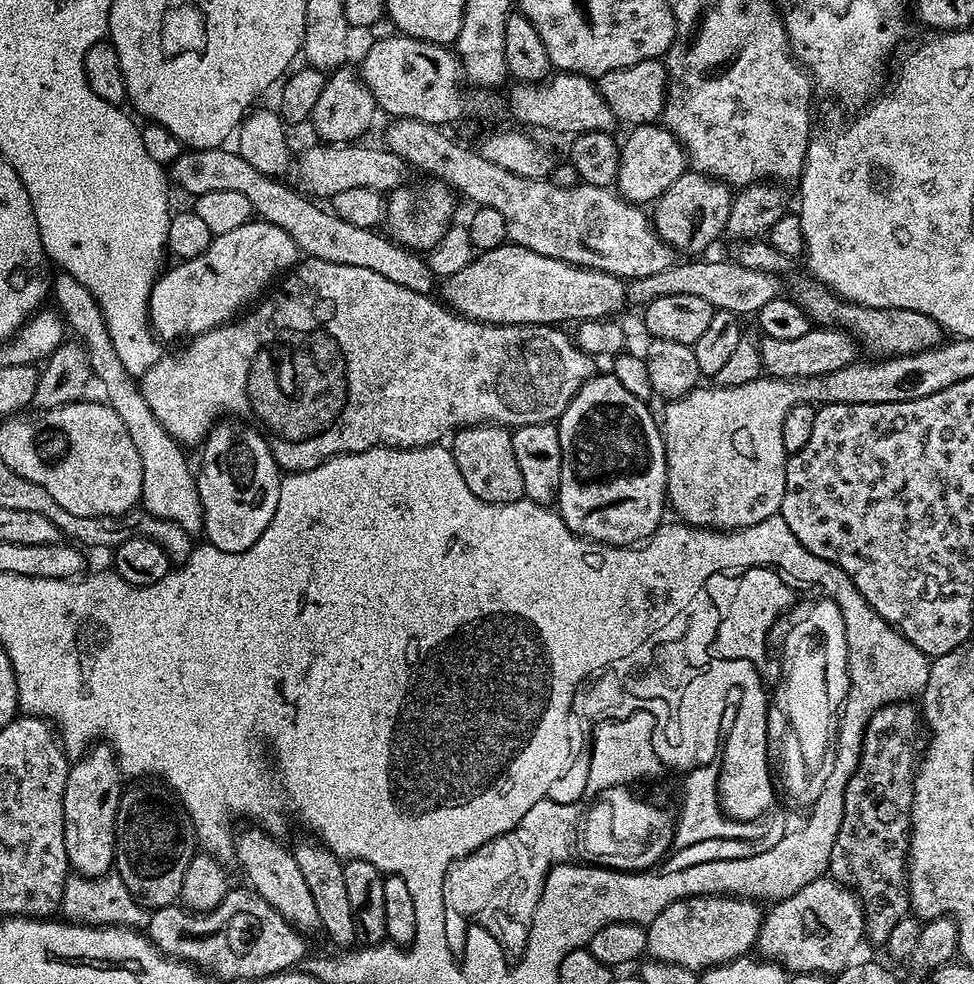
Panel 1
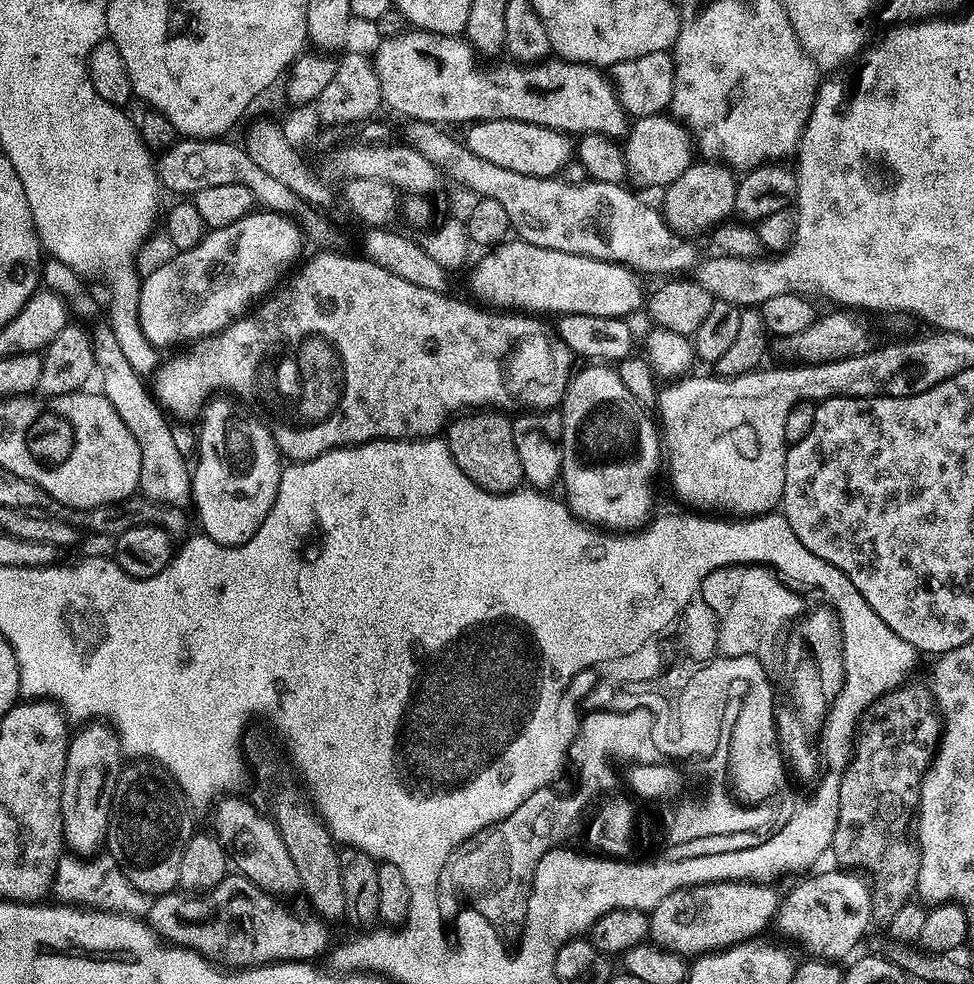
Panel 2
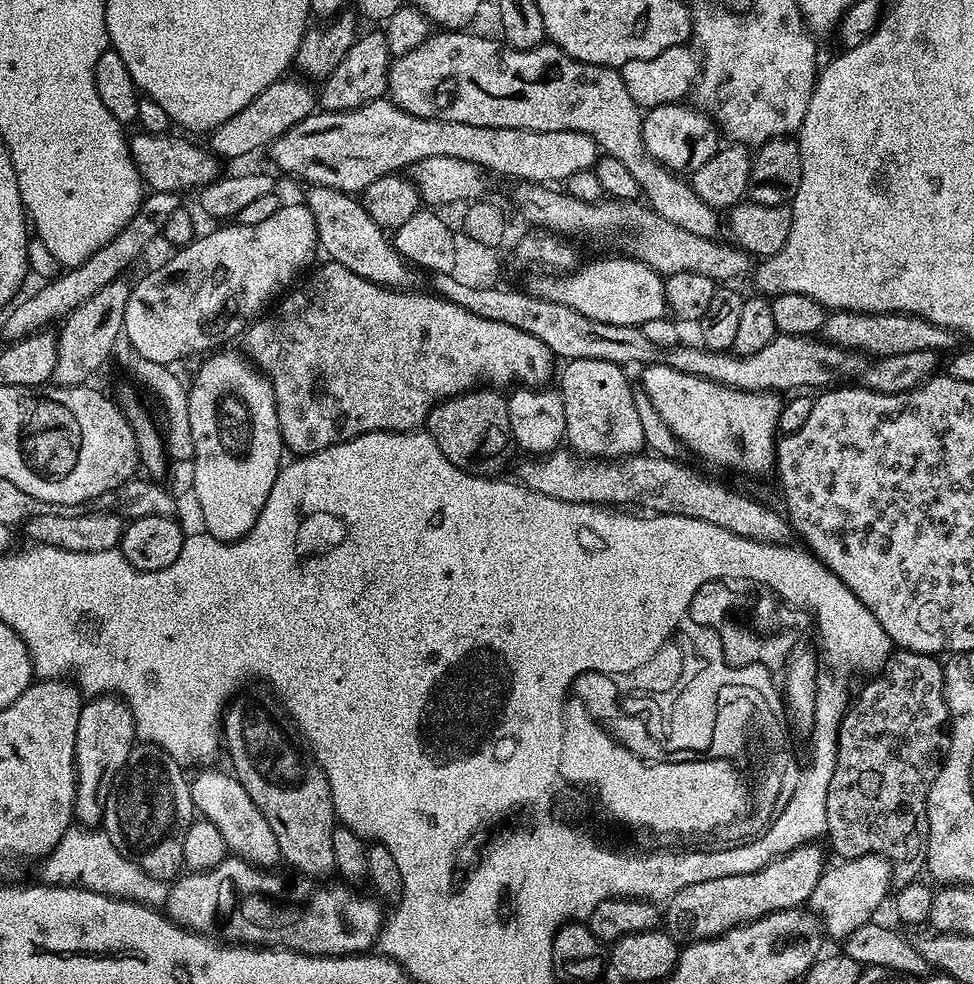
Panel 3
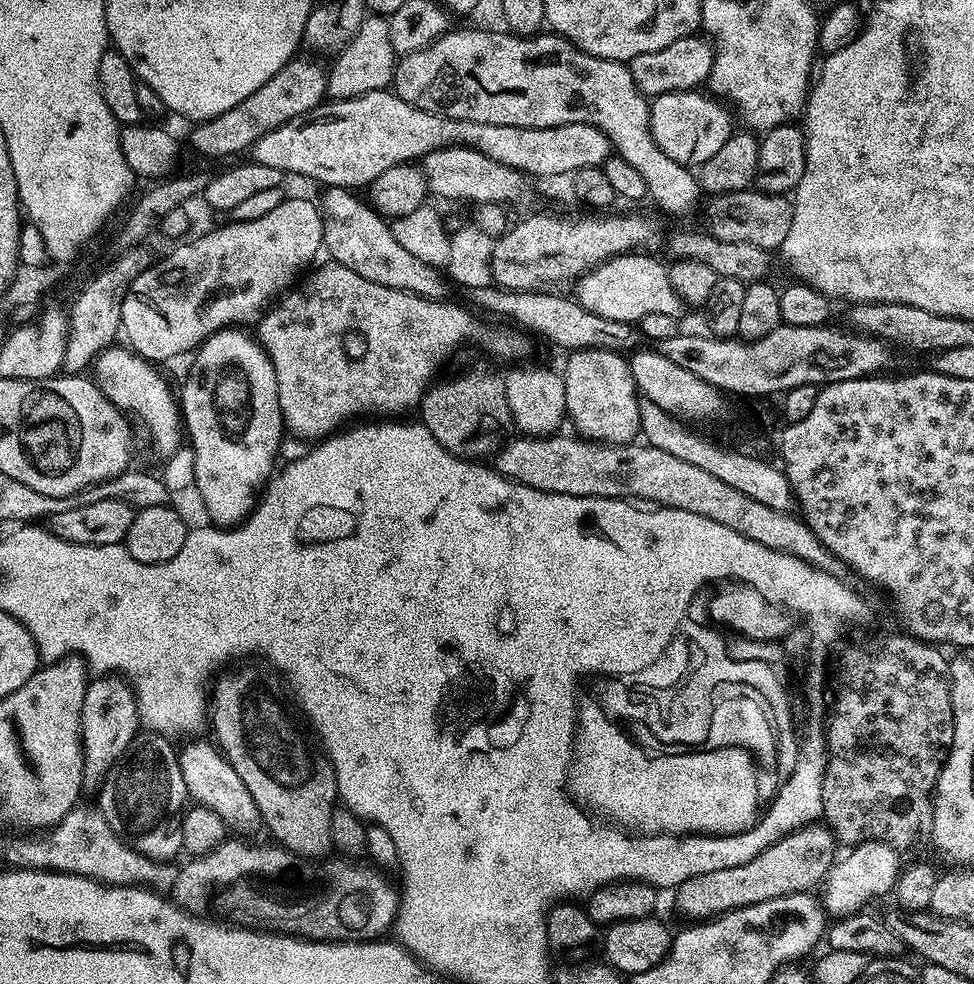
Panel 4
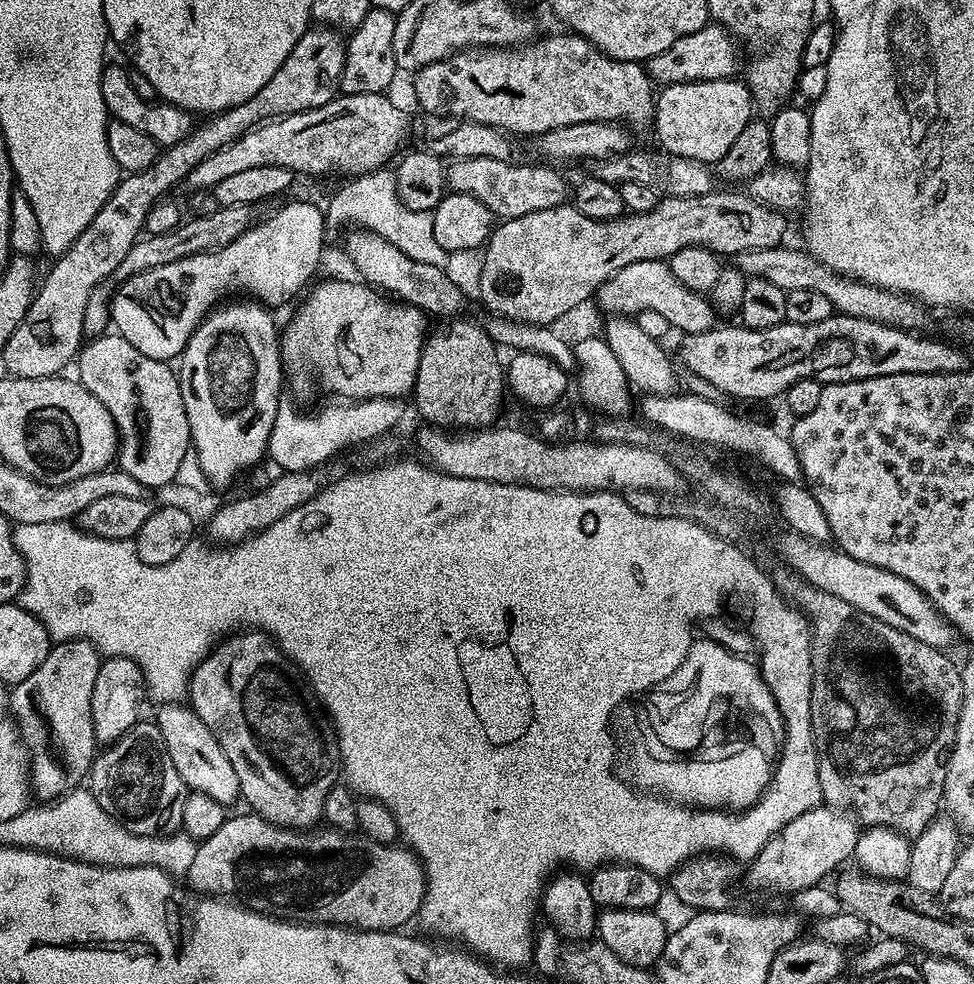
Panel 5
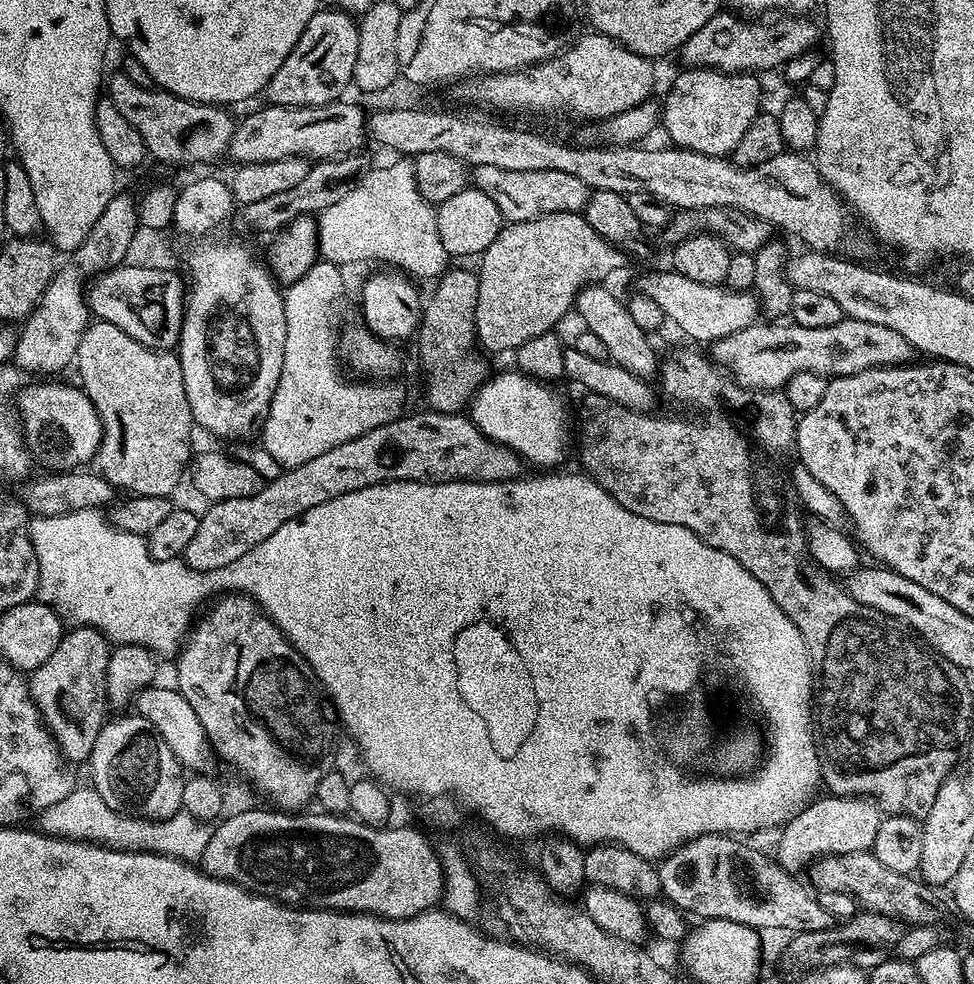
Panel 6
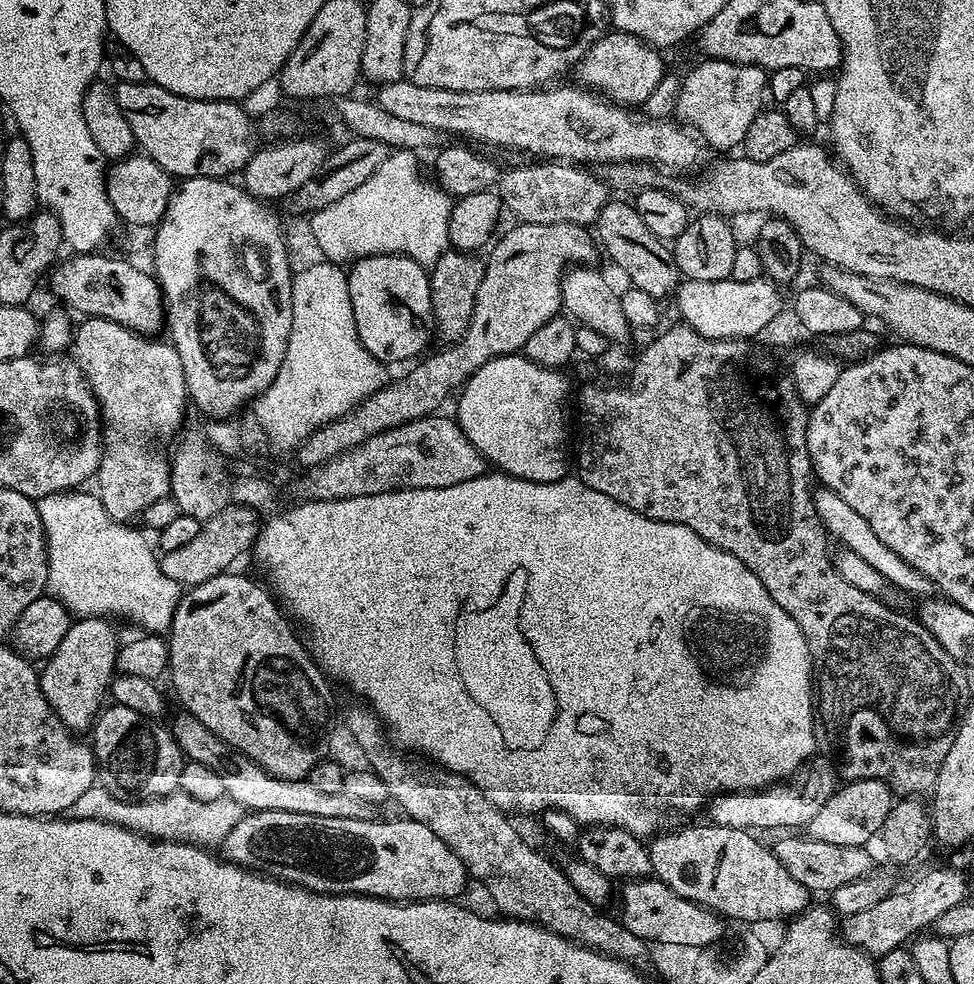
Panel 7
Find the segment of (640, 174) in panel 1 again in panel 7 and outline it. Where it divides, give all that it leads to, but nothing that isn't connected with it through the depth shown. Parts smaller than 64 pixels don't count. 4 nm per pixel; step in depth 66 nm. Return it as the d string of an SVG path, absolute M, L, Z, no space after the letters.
M711 58L701 61L688 73L683 73L675 115L685 125L695 129L702 140L704 135L710 147L739 149L746 138L746 130L750 130L750 122L754 122L754 118L765 107L769 73L756 64L735 64L729 60Z

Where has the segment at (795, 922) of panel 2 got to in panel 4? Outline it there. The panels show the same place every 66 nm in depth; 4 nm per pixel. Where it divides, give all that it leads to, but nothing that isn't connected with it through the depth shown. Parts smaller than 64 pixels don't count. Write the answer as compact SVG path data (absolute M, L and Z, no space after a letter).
M868 840L847 849L848 857L837 859L823 881L822 903L829 917L839 918L859 912L875 896L884 896L893 891L902 867L901 853L881 840Z

